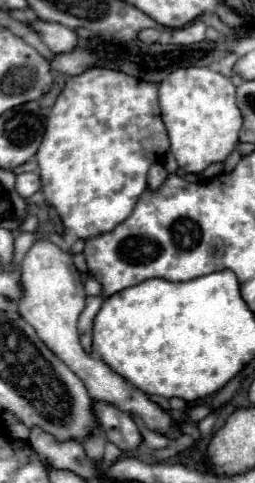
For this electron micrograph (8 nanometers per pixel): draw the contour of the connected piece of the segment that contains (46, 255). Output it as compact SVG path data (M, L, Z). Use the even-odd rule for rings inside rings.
M36 239L20 263L20 289L22 297L18 299L18 313L36 329L40 341L44 341L44 345L48 345L48 349L52 349L52 353L56 353L56 357L60 357L68 369L80 377L92 399L112 403L126 413L142 417L146 427L152 431L166 433L172 427L172 419L162 407L152 403L140 389L128 385L128 381L116 375L102 359L84 353L76 323L86 305L86 293L70 253L62 251L48 239Z

